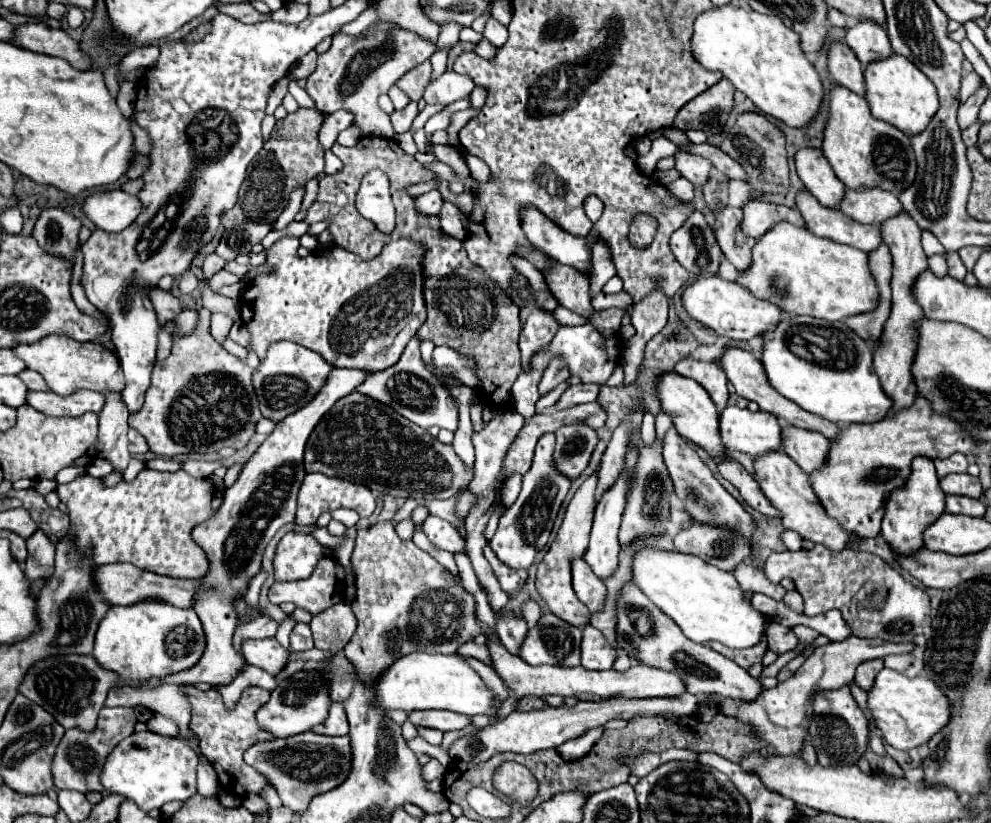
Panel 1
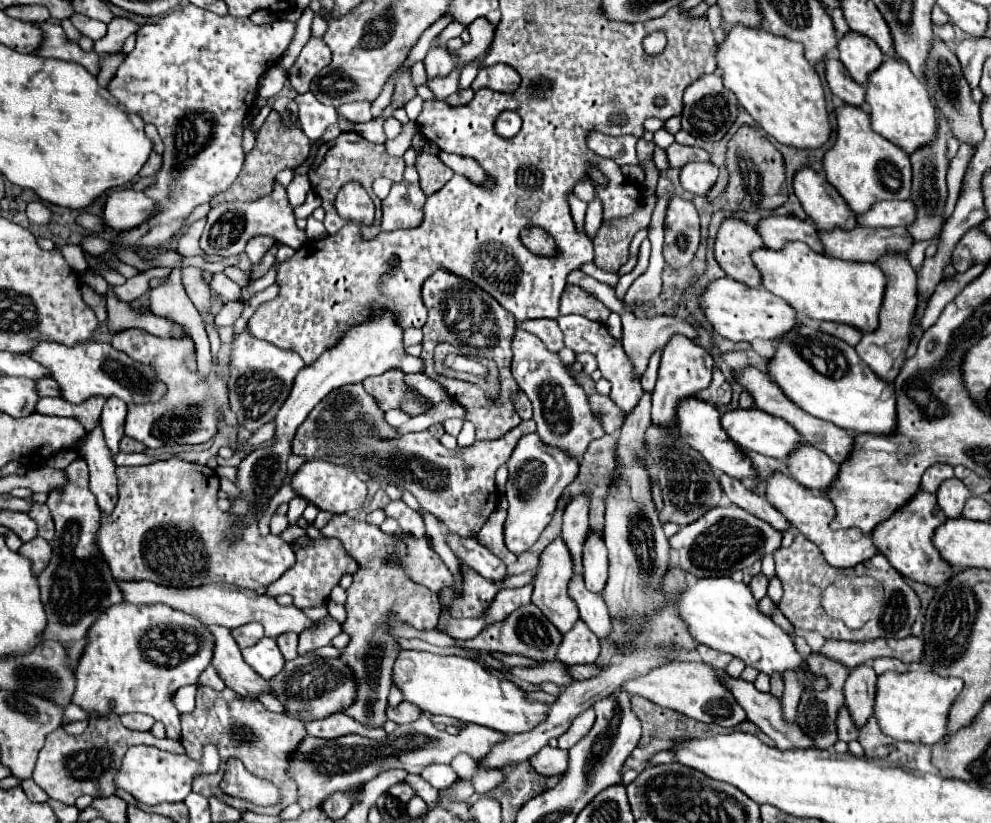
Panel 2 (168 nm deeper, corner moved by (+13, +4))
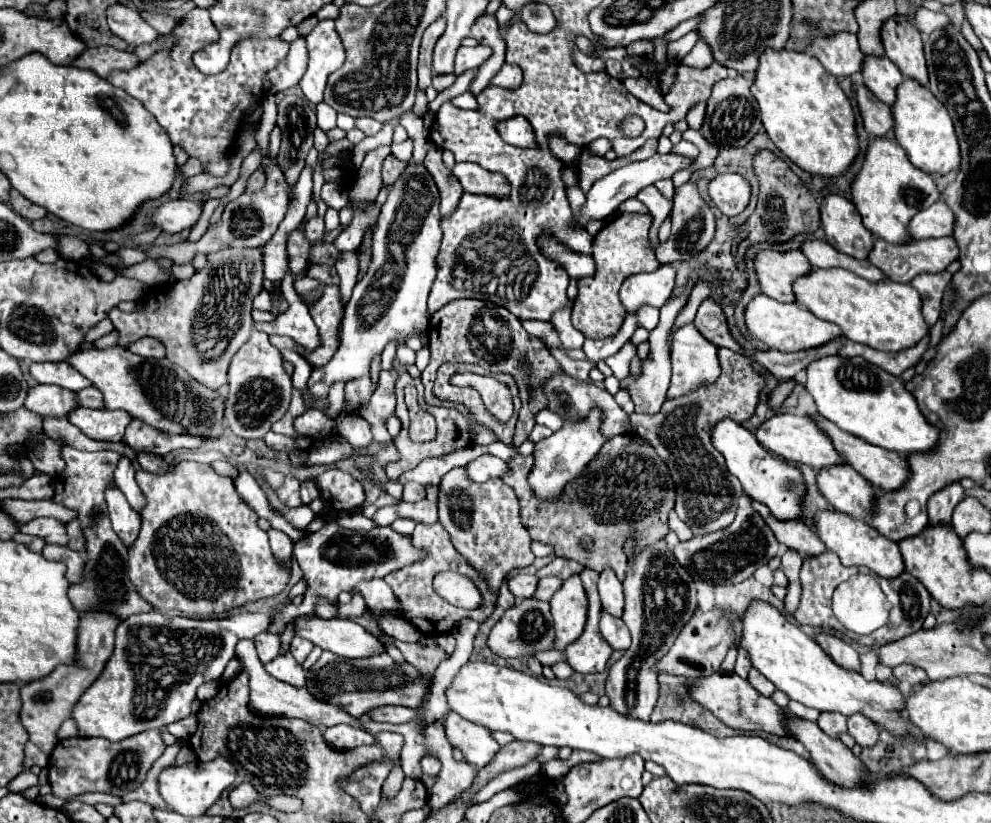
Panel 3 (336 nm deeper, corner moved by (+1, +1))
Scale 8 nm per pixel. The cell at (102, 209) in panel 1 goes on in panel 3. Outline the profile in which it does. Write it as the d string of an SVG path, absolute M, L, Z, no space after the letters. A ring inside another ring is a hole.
M186 198L168 200L154 210L152 226L162 228L164 232L176 234L186 228L192 228L198 222L200 214L202 214L202 206L198 206Z

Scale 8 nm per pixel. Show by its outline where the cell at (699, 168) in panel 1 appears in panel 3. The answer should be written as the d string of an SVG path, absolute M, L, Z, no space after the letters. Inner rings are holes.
M718 174L708 182L708 194L722 214L736 216L750 200L750 184L740 174Z

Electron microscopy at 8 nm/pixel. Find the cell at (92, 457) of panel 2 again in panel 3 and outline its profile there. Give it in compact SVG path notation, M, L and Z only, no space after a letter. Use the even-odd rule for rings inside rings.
M114 480L110 482L110 486L106 486L106 502L114 532L122 538L126 546L132 546L140 530L140 516L132 510L132 506L128 504L126 496L122 494L122 490L116 486Z

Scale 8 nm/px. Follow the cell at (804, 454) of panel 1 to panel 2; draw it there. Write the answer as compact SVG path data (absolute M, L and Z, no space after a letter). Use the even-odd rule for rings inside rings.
M804 443L788 457L788 469L802 487L826 493L840 467L816 447Z

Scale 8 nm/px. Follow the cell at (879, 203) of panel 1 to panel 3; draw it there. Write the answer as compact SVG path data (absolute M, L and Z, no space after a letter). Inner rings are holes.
M934 202L932 206L920 210L908 224L910 238L938 238L950 236L954 228L954 214L944 202Z

